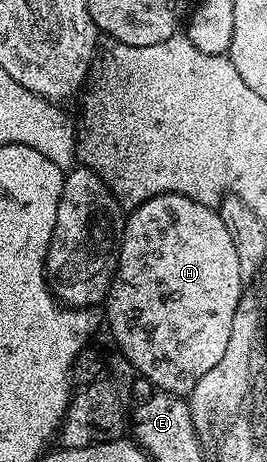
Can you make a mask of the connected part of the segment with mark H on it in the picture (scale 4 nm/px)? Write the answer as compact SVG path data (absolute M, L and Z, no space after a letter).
M156 195L128 212L117 272L103 303L109 314L109 331L130 368L150 379L158 392L188 396L227 350L231 321L235 321L235 309L243 294L241 282L239 253L235 253L235 241L231 241L220 214L199 201L191 201L191 197Z

